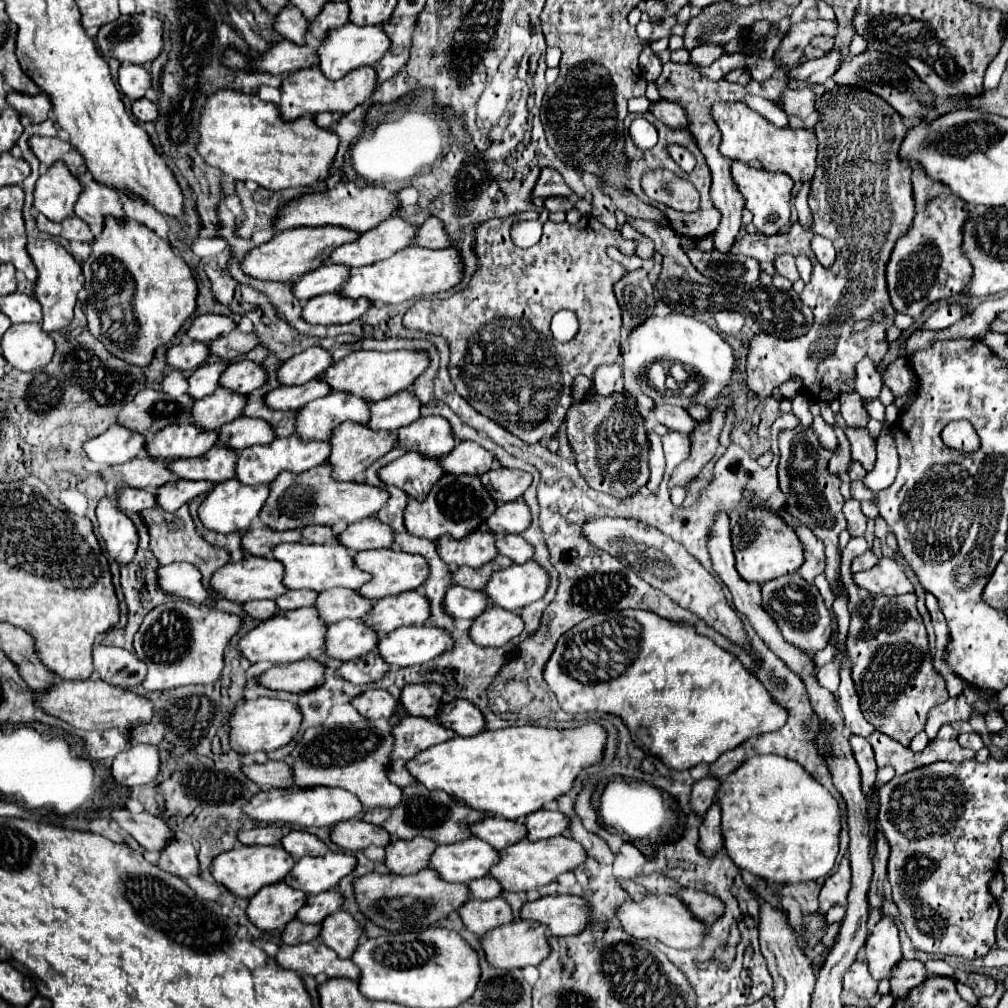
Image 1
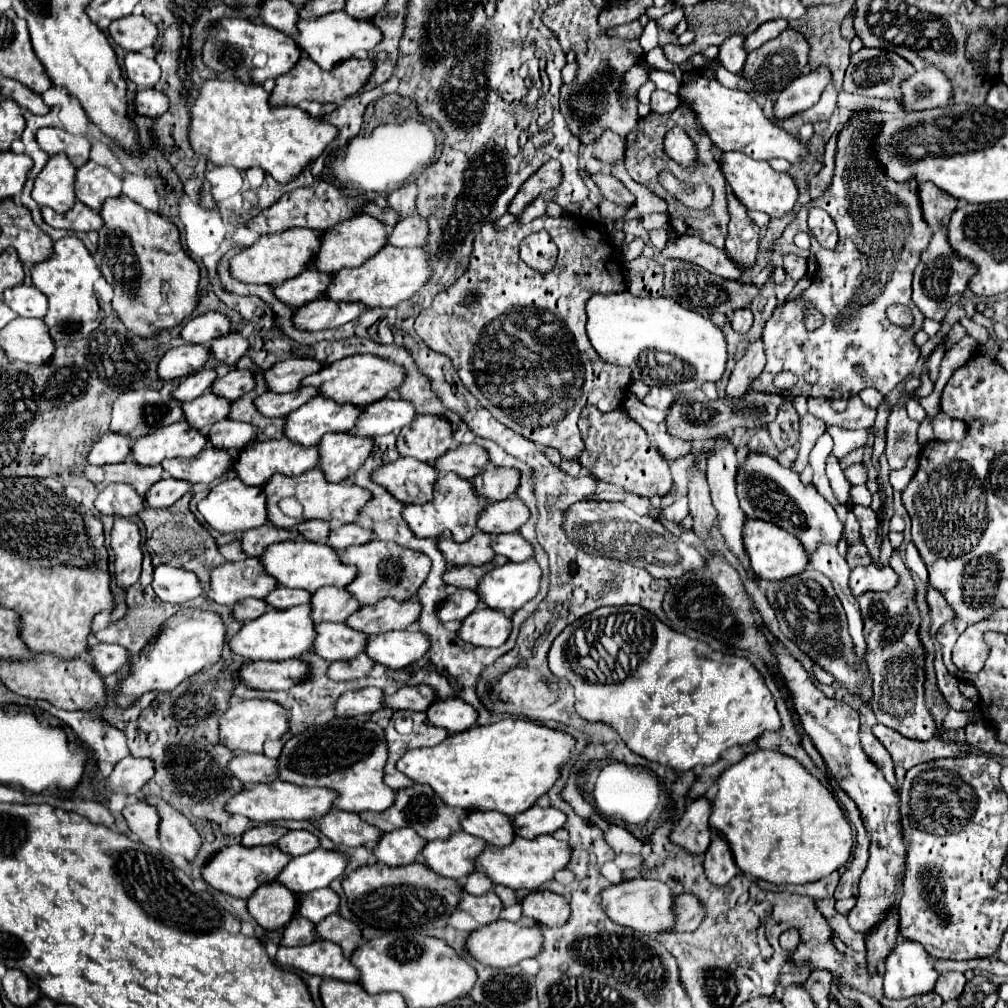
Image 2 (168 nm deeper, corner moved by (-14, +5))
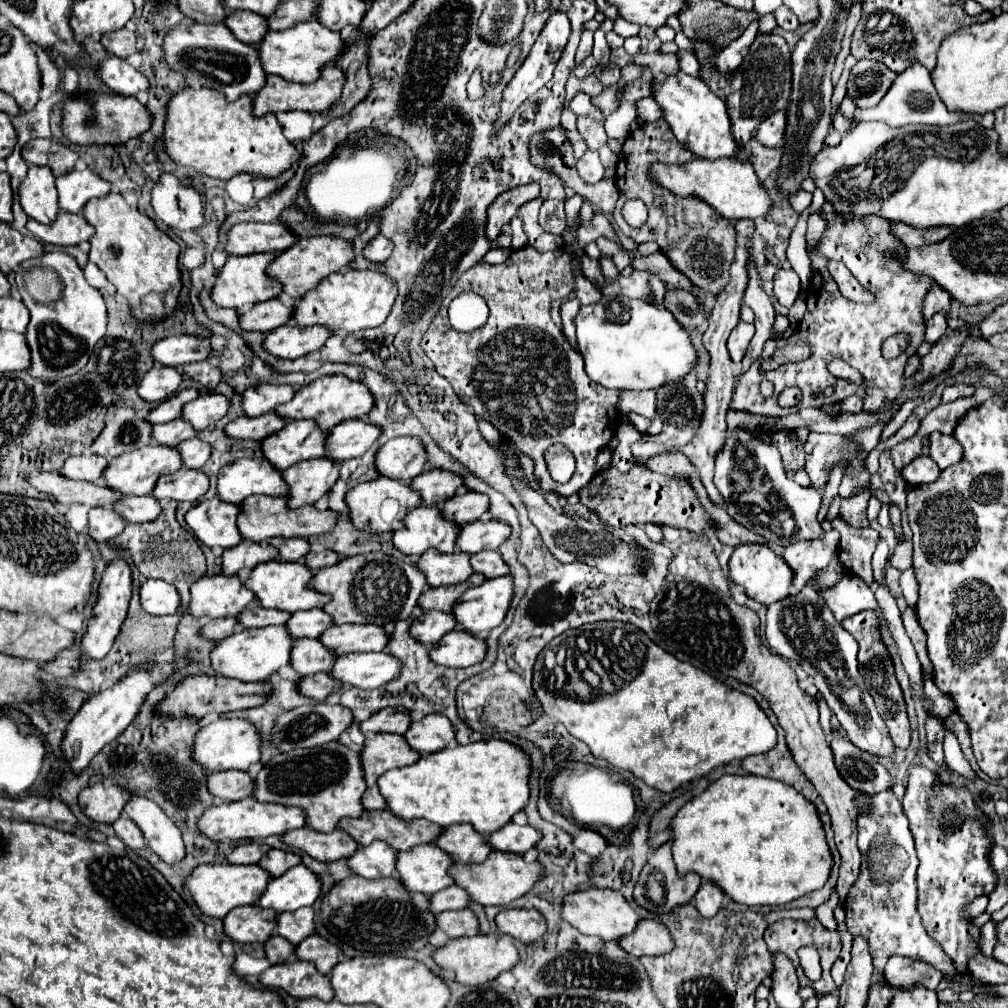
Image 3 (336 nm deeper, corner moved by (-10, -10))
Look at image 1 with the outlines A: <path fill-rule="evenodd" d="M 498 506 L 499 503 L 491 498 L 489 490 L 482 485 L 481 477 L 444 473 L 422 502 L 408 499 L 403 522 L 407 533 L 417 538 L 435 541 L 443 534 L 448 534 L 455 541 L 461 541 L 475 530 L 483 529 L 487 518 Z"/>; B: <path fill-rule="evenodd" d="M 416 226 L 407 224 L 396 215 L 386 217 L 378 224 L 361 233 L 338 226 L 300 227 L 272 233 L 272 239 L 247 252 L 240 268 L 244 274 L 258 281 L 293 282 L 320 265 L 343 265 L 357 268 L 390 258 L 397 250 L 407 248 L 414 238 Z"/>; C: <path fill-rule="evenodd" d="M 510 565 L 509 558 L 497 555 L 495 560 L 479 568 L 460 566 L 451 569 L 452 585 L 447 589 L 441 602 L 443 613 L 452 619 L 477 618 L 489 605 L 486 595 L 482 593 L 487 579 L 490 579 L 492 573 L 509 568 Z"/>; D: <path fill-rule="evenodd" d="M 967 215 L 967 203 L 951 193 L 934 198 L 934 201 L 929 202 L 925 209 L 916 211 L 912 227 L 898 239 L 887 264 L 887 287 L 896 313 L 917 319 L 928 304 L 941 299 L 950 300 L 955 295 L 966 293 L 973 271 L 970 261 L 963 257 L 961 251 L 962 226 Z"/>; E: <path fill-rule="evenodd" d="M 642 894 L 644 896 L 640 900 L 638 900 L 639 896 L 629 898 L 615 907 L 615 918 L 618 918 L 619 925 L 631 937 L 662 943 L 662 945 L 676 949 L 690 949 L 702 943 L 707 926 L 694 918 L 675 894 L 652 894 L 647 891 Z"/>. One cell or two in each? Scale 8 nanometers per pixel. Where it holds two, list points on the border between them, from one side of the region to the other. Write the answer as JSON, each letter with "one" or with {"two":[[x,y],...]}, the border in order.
{"A":"one","B":{"two":[[359,234],[349,241],[338,245],[326,257],[325,261]]},"C":{"two":[[452,584],[467,588],[481,591]]},"D":"one","E":"one"}

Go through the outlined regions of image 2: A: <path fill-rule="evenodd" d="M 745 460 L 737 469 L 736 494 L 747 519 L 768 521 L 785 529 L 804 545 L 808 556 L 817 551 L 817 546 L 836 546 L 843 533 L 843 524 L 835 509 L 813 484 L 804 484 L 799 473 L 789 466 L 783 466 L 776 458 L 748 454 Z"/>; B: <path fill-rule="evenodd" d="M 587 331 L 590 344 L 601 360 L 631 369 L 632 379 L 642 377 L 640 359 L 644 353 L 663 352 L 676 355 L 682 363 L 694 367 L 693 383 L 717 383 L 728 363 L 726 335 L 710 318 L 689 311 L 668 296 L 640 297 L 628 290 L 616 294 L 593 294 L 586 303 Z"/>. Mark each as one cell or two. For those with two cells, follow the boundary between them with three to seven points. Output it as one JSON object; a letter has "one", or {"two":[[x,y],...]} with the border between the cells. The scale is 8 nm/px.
{"A":"one","B":"one"}

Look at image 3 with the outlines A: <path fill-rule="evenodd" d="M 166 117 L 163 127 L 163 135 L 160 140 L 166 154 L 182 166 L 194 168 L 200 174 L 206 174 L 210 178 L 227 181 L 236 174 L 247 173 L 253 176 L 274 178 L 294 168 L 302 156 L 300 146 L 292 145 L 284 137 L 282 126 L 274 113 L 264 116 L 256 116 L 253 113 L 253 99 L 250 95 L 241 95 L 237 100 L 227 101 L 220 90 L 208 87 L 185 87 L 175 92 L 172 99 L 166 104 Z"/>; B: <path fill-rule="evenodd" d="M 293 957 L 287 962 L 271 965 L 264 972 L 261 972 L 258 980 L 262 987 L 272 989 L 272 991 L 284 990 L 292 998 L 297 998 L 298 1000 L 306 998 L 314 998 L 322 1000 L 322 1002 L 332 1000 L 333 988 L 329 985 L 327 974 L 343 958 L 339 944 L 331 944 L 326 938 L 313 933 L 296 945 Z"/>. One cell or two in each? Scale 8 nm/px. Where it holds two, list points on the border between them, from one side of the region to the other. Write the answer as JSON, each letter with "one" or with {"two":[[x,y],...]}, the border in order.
{"A":"one","B":{"two":[[294,958],[310,961],[320,972],[326,975]]}}

